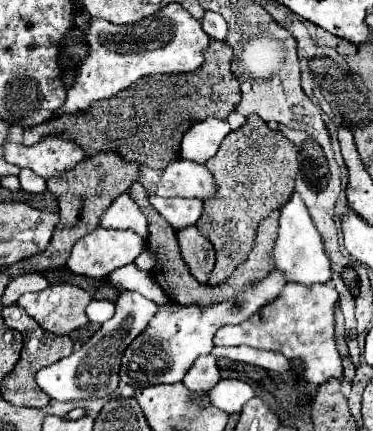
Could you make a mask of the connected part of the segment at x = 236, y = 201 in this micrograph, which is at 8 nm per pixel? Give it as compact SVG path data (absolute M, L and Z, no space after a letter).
M252 115L246 119L238 131L232 131L224 141L218 153L206 161L206 167L216 177L218 193L214 199L208 199L202 209L202 217L196 227L200 233L210 239L216 249L216 265L210 271L210 285L220 285L242 261L246 261L258 223L266 219L272 211L272 203L264 203L264 177L262 173L252 173Z

